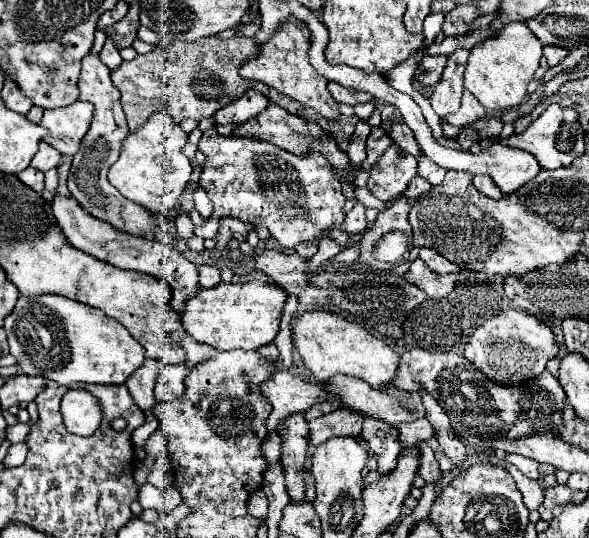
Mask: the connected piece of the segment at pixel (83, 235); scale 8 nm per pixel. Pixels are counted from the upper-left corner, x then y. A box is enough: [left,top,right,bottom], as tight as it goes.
[51,193,199,313]

